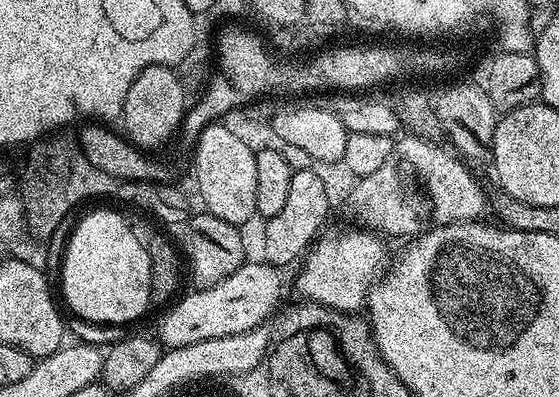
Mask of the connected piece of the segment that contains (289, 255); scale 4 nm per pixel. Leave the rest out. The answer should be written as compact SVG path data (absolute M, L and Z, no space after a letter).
M316 170L292 172L290 190L284 208L263 224L263 262L277 269L285 269L284 267L290 266L295 259L296 262L303 260L306 252L325 230L324 222L328 219L328 213L330 206L326 199L325 182Z

